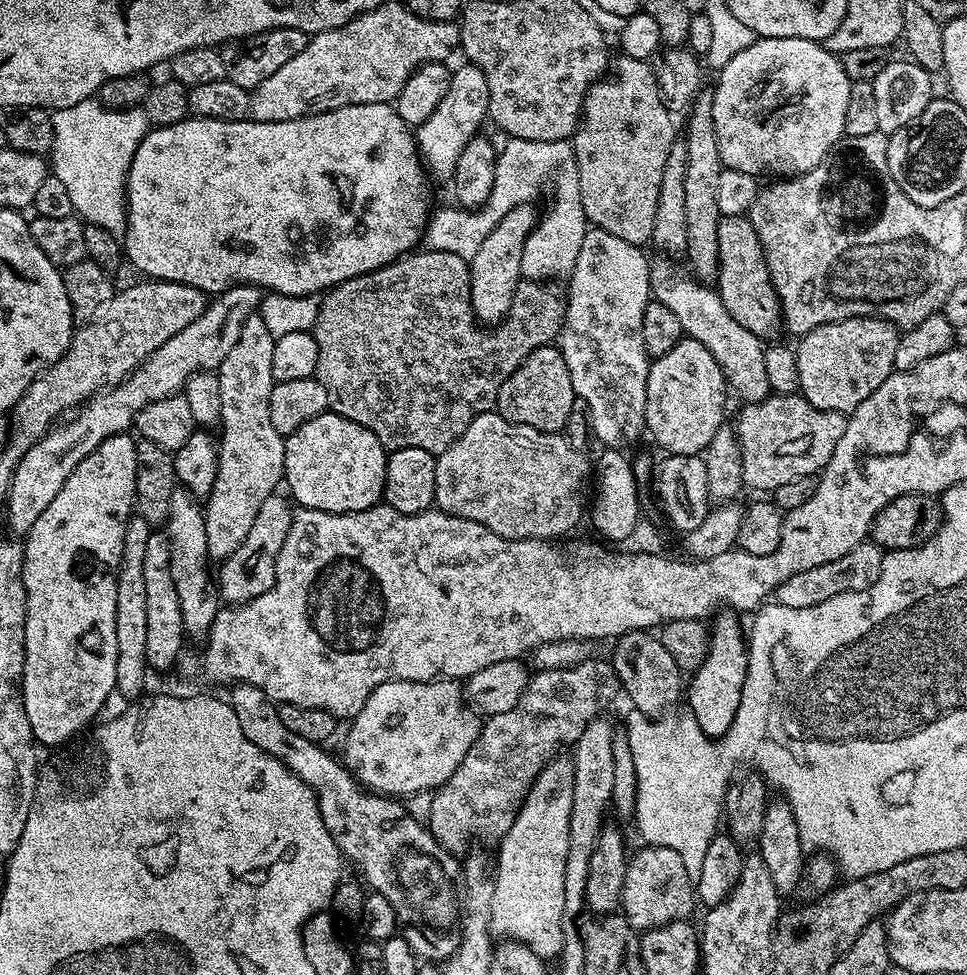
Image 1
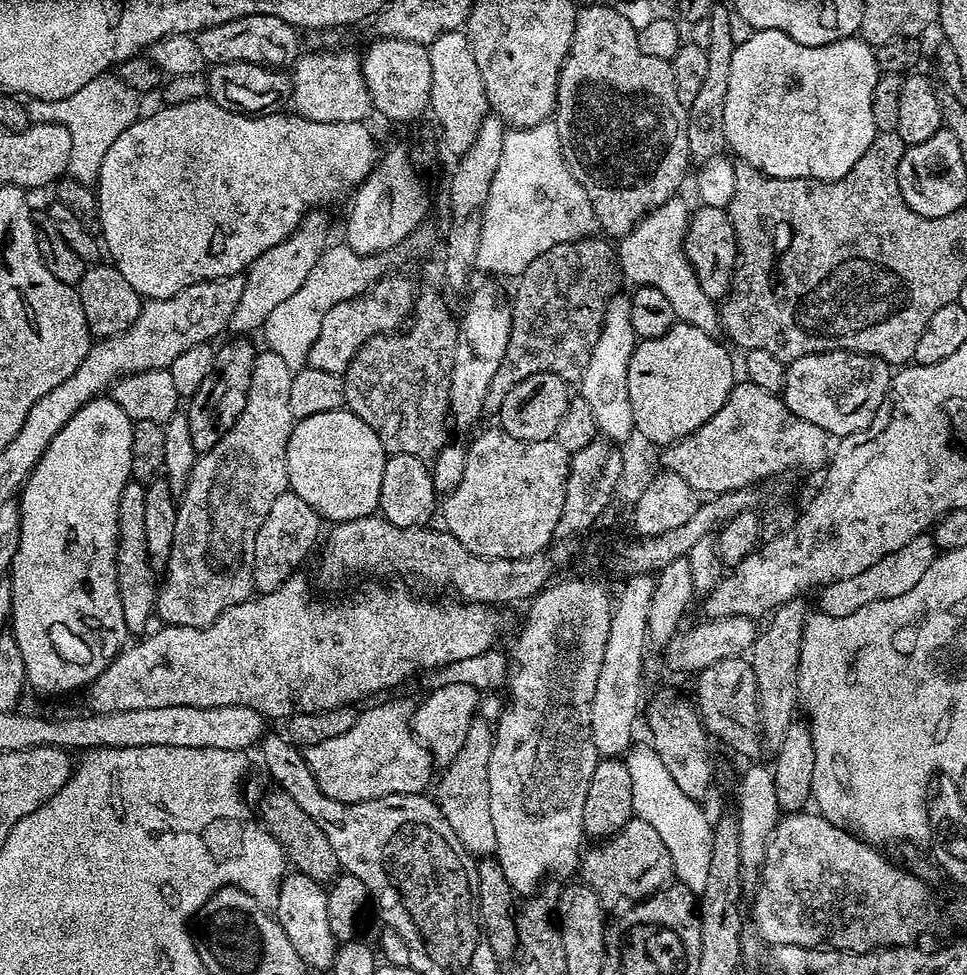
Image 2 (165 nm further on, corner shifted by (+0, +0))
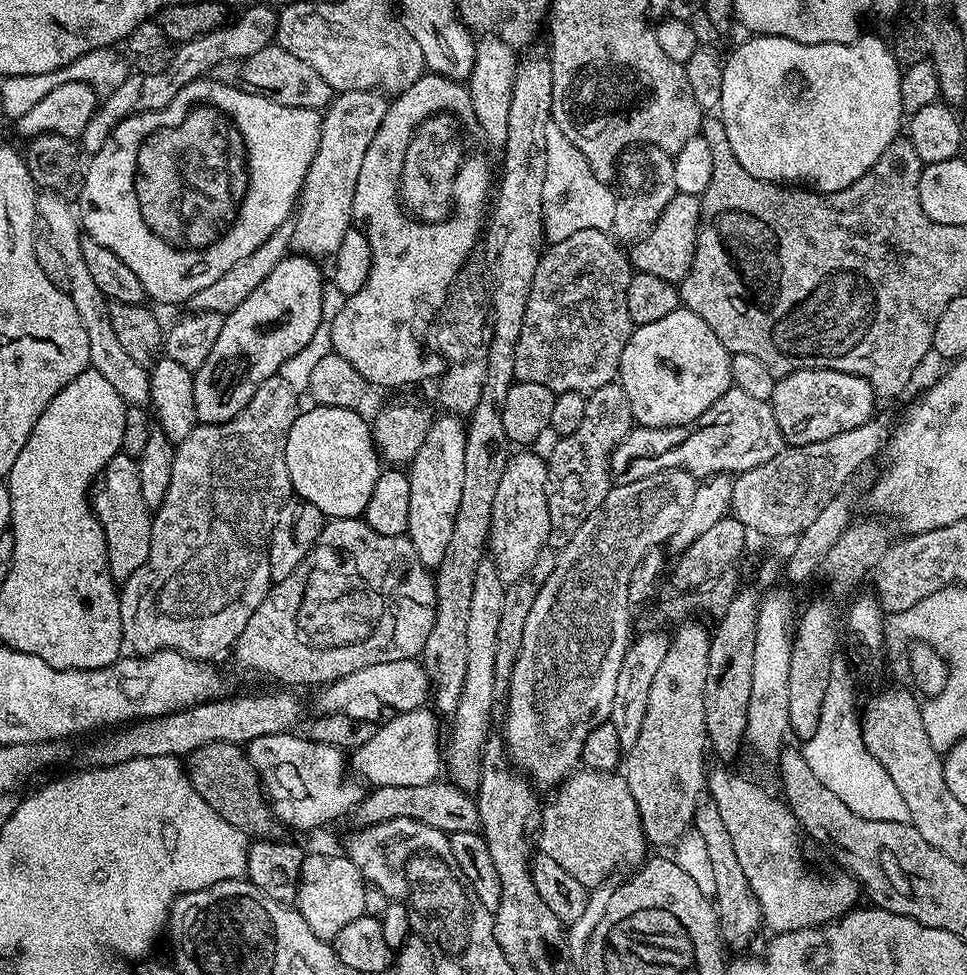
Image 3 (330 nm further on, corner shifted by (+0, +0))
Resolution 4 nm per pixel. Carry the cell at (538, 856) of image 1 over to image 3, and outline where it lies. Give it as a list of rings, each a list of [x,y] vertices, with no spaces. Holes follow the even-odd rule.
[[[671,468],[670,470],[662,470],[658,474],[650,474],[638,482],[616,484],[606,494],[602,506],[598,506],[598,510],[594,510],[594,514],[590,514],[590,518],[586,518],[586,522],[582,522],[582,526],[572,535],[566,547],[559,549],[556,565],[550,574],[550,578],[546,578],[542,590],[538,590],[538,598],[534,598],[534,606],[530,606],[530,614],[526,614],[526,626],[522,630],[520,653],[514,662],[514,670],[506,681],[508,713],[504,716],[504,733],[502,733],[504,747],[509,761],[525,777],[530,778],[531,783],[537,789],[543,790],[543,788],[552,787],[552,789],[555,789],[563,784],[573,772],[577,771],[582,764],[582,750],[586,738],[591,734],[592,729],[605,723],[611,717],[614,690],[618,687],[618,670],[622,670],[622,662],[628,653],[630,643],[628,631],[632,628],[632,620],[628,617],[628,608],[630,609],[628,598],[630,574],[634,574],[634,566],[638,566],[638,562],[642,562],[642,558],[646,558],[646,554],[650,549],[667,545],[669,538],[674,534],[674,530],[678,530],[678,526],[681,525],[682,518],[686,518],[686,510],[689,509],[690,502],[694,499],[694,490],[697,483],[697,477],[691,476],[685,468]]]

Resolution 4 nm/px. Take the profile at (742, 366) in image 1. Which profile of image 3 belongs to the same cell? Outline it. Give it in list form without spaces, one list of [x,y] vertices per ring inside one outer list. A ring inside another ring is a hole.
[[[650,146],[645,149],[646,157],[640,156],[631,163],[621,165],[618,180],[624,189],[619,189],[615,202],[614,222],[611,231],[613,237],[624,244],[633,244],[647,236],[654,222],[661,217],[677,190],[674,181],[674,158],[671,153]]]

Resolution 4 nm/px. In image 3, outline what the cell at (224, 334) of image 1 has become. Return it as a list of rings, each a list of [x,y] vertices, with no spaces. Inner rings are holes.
[[[350,90],[339,93],[328,105],[320,122],[318,150],[314,154],[314,162],[308,167],[298,207],[294,212],[290,247],[293,253],[311,258],[335,257],[338,246],[342,246],[342,238],[346,238],[348,229],[354,224],[352,215],[354,186],[358,186],[358,174],[362,170],[362,158],[366,158],[366,150],[370,150],[370,142],[374,142],[374,134],[378,134],[378,126],[382,126],[382,118],[386,118],[389,103],[389,97],[379,90],[374,92]]]

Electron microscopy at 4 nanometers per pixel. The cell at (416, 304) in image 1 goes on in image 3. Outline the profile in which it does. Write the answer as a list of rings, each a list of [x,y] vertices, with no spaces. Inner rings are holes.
[[[578,230],[562,242],[548,244],[540,254],[538,270],[528,295],[526,318],[518,346],[514,350],[514,374],[522,382],[538,382],[554,393],[590,393],[617,379],[622,350],[634,327],[630,310],[626,310],[626,286],[634,271],[625,249],[608,232]]]

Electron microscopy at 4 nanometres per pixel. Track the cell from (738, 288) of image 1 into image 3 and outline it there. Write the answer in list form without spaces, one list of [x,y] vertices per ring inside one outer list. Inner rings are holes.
[[[677,192],[662,210],[661,217],[654,222],[647,236],[631,245],[630,263],[633,269],[637,272],[649,272],[657,278],[666,278],[673,282],[684,280],[694,262],[699,229],[700,197]]]

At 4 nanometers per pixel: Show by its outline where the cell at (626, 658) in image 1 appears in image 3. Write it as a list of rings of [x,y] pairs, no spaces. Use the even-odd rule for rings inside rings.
[[[701,802],[696,808],[694,831],[706,842],[706,855],[714,869],[714,903],[716,919],[720,922],[720,939],[725,945],[733,944],[736,948],[744,948],[759,932],[762,932],[760,907],[757,899],[746,882],[746,874],[742,874],[742,866],[738,863],[738,854],[734,854],[734,841],[722,822],[722,814],[718,814],[718,806],[711,802]]]

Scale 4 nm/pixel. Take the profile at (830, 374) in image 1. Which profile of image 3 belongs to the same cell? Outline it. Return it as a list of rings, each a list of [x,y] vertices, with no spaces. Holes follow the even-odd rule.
[[[807,368],[779,377],[770,403],[774,410],[774,422],[778,422],[778,430],[782,430],[785,445],[795,446],[822,442],[826,438],[834,438],[834,434],[842,434],[842,430],[854,430],[854,426],[862,426],[867,420],[873,419],[875,412],[872,411],[876,408],[878,397],[866,378],[838,370]]]

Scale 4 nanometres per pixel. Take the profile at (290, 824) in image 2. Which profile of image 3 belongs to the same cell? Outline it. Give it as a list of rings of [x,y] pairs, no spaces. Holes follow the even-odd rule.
[[[216,742],[199,747],[186,758],[185,771],[202,800],[240,833],[254,840],[271,839],[278,834],[279,820],[272,812],[260,776],[241,745]]]

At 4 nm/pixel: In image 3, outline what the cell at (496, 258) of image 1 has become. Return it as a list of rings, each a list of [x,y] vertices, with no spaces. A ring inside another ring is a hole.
[[[440,414],[432,421],[430,430],[418,446],[414,458],[407,465],[410,482],[410,522],[407,538],[414,546],[420,563],[429,570],[434,570],[442,562],[442,554],[446,554],[446,546],[450,542],[450,534],[454,534],[454,518],[458,514],[458,501],[462,498],[462,478],[466,475],[466,424],[459,415]]]

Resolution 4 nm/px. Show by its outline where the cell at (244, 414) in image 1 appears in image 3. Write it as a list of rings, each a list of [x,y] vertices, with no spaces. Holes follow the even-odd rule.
[[[279,374],[266,378],[258,390],[254,390],[254,398],[242,411],[230,422],[225,424],[202,424],[197,423],[190,434],[182,443],[176,445],[174,454],[174,471],[170,474],[170,486],[166,489],[166,498],[162,500],[162,506],[155,509],[152,518],[152,529],[150,530],[150,558],[130,574],[128,580],[123,581],[120,593],[120,617],[122,618],[122,634],[125,645],[137,657],[148,656],[152,652],[159,652],[161,648],[169,648],[175,652],[180,652],[192,660],[203,660],[205,662],[215,661],[215,656],[219,652],[224,652],[235,645],[236,639],[246,630],[246,622],[250,622],[250,614],[258,610],[258,606],[266,598],[268,589],[272,587],[274,581],[270,574],[270,554],[268,553],[268,540],[274,530],[274,522],[282,510],[282,506],[293,495],[290,474],[286,470],[286,438],[290,434],[290,426],[294,426],[298,415],[296,408],[298,394],[290,390],[287,382],[282,382]]]

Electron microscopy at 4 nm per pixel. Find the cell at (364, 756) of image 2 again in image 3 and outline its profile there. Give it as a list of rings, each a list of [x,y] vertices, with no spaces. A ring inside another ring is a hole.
[[[279,732],[254,738],[246,751],[254,770],[260,776],[263,790],[271,803],[272,812],[286,829],[308,832],[320,828],[339,816],[353,811],[362,799],[361,785],[344,781],[346,756],[341,749],[309,740],[307,735]]]

